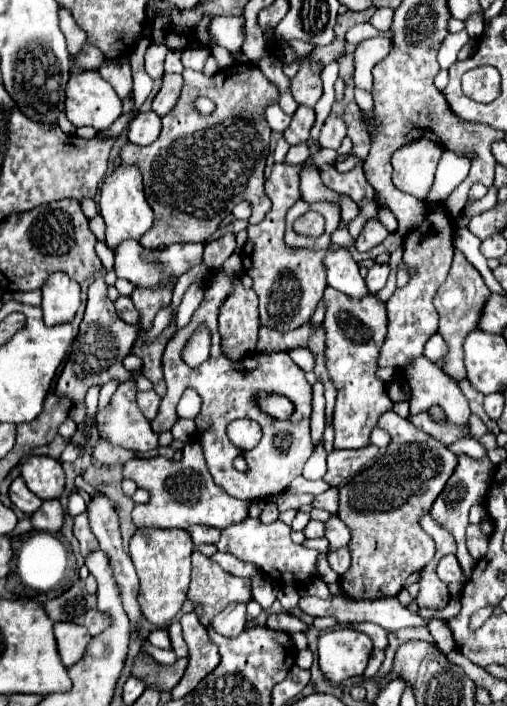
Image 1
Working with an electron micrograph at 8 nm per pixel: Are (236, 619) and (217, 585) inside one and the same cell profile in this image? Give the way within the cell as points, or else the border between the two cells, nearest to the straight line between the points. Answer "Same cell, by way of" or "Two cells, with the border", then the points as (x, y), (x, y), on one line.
Two cells, with the border (209, 628), (210, 622), (218, 614), (221, 614), (229, 605), (233, 605), (233, 603), (238, 603), (239, 605), (247, 605)

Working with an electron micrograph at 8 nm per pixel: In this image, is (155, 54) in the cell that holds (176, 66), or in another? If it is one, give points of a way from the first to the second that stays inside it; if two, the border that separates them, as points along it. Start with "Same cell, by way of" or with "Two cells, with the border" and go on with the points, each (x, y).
Two cells, with the border (165, 73), (164, 62), (166, 54), (168, 54), (169, 51)

